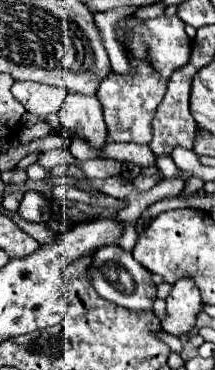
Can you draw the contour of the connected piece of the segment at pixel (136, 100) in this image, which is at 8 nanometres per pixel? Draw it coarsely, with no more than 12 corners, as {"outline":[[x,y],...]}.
{"outline":[[177,16],[131,20],[133,74],[99,102],[113,142],[147,144],[167,80],[189,60]]}

